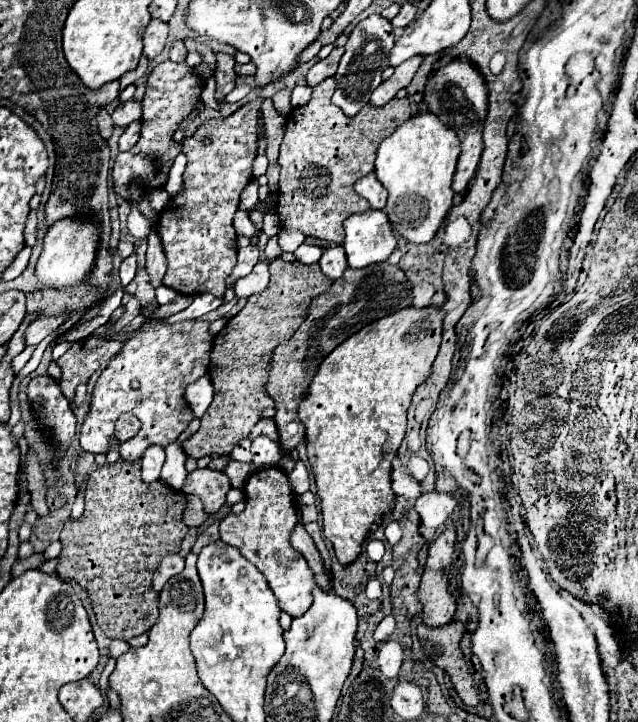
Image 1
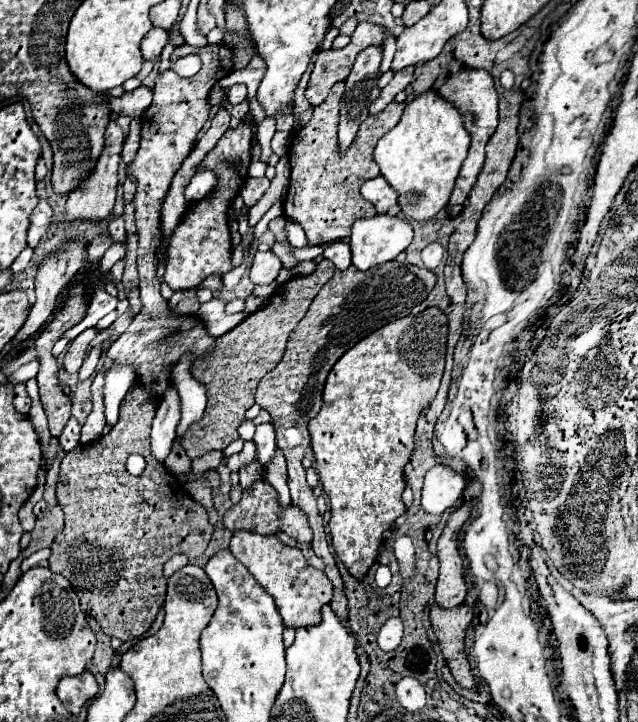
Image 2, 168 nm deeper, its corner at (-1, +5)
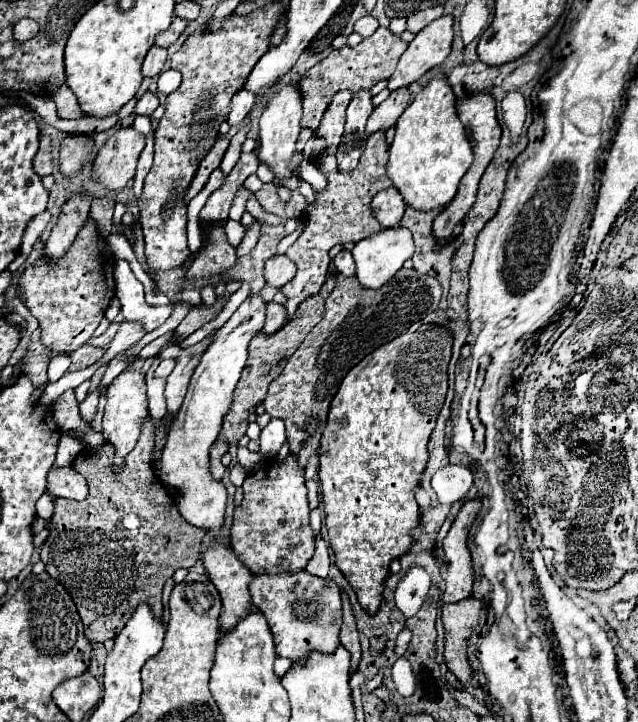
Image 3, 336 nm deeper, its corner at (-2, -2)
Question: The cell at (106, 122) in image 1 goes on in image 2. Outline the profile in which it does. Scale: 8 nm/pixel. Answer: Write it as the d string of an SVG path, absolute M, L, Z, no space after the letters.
M112 120L106 128L106 144L104 144L104 150L100 154L100 160L96 162L94 170L90 172L92 176L88 176L88 180L84 180L80 186L76 186L72 190L72 194L68 196L66 212L64 212L66 222L72 222L72 220L106 220L110 216L110 210L112 210L114 200L116 200L118 166L120 166L120 152L122 152L124 140L126 140L126 136L122 132L122 128Z

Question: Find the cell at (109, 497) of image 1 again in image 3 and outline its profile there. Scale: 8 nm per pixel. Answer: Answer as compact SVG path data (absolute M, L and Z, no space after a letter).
M151 415L145 417L141 437L135 449L129 455L125 455L125 467L121 467L121 471L113 471L115 447L111 443L103 443L99 447L85 447L75 457L73 469L85 477L89 485L89 495L83 501L61 497L55 501L55 513L51 517L49 537L41 549L41 561L45 563L47 573L53 579L57 579L73 597L75 607L85 625L85 637L89 641L115 639L121 633L121 627L125 627L125 623L133 617L135 607L139 607L141 603L149 603L153 615L161 619L161 591L165 581L175 573L175 569L189 569L201 557L199 549L207 531L203 527L193 527L181 517L175 501L167 495L153 469L155 437L161 425L163 419L153 421Z

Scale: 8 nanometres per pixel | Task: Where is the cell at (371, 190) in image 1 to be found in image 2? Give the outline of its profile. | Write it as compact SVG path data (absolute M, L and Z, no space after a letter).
M382 176L372 178L372 180L366 180L362 184L362 190L360 192L362 192L362 196L370 204L374 204L374 208L376 208L378 214L386 214L398 202L398 194L394 192L394 188Z

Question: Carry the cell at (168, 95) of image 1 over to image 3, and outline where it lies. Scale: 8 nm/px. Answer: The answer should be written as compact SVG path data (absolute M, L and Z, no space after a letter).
M271 3L247 17L227 17L217 33L209 31L209 23L201 25L171 57L171 69L181 71L183 81L177 91L167 95L165 113L155 131L153 167L143 181L143 195L139 199L139 223L145 235L145 257L153 275L179 267L191 253L187 247L187 207L181 203L183 195L199 161L215 143L219 123L227 119L233 93L243 87L257 59L265 55L269 35L281 13L283 7L279 3Z

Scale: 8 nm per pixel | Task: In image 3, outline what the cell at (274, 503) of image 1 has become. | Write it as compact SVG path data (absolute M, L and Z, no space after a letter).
M283 571L281 575L263 573L263 575L251 577L249 593L253 603L259 607L259 611L267 617L267 623L275 637L277 655L297 661L297 659L303 659L311 649L317 649L321 653L333 653L337 649L339 627L341 627L341 597L339 597L341 591L331 579L321 579L307 571Z

